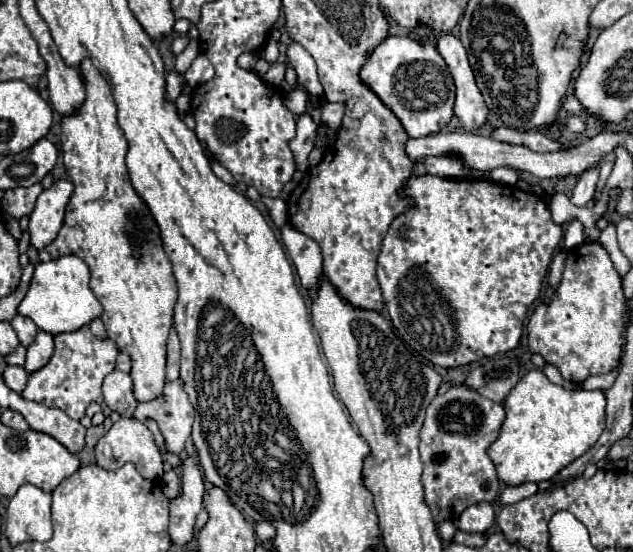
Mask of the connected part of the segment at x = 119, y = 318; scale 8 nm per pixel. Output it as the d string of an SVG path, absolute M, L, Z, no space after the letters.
M89 59L81 63L81 75L85 77L87 101L83 103L77 115L63 117L63 125L61 125L63 163L67 167L67 175L75 185L75 191L67 205L65 223L57 239L45 249L41 249L39 257L41 261L51 261L63 255L77 255L89 265L91 289L103 305L101 319L105 323L107 337L113 339L117 343L117 349L127 353L133 361L131 377L133 377L133 391L137 401L151 401L161 395L165 385L165 345L167 345L169 329L173 325L177 283L171 271L171 261L163 251L159 229L153 217L149 215L145 203L133 191L133 185L129 181L127 167L125 167L125 153L129 145L117 123L117 105L113 101L111 89Z

